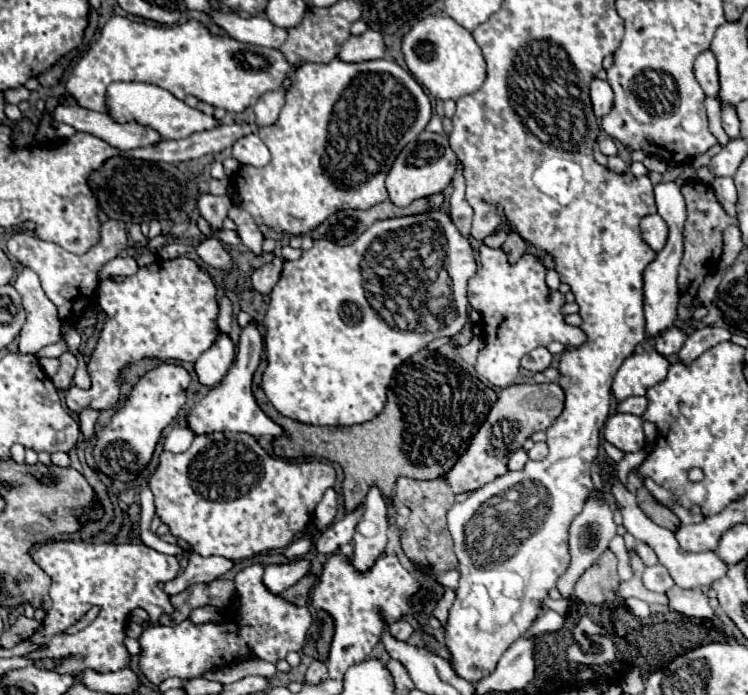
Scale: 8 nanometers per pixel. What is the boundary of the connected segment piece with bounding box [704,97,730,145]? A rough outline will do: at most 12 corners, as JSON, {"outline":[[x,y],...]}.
{"outline":[[706,97],[704,107],[708,113],[712,135],[720,145],[730,139],[720,125],[720,103]]}

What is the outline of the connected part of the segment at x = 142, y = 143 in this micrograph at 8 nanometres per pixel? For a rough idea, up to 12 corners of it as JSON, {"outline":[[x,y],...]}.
{"outline":[[58,105],[54,121],[90,133],[120,151],[162,141],[136,121]]}

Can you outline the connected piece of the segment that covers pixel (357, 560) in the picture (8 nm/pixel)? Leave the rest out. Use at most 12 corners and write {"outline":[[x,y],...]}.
{"outline":[[376,485],[354,531],[352,565],[366,571],[388,543],[388,509]]}

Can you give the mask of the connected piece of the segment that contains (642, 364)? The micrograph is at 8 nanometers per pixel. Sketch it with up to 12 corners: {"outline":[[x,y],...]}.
{"outline":[[654,349],[632,353],[614,375],[616,401],[646,395],[670,363]]}

